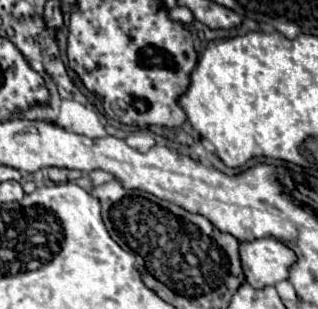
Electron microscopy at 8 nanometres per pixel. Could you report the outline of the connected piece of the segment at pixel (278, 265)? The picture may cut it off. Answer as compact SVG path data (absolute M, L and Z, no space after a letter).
M273 238L243 242L239 254L245 278L253 288L267 288L287 280L291 264L297 260L291 248Z

